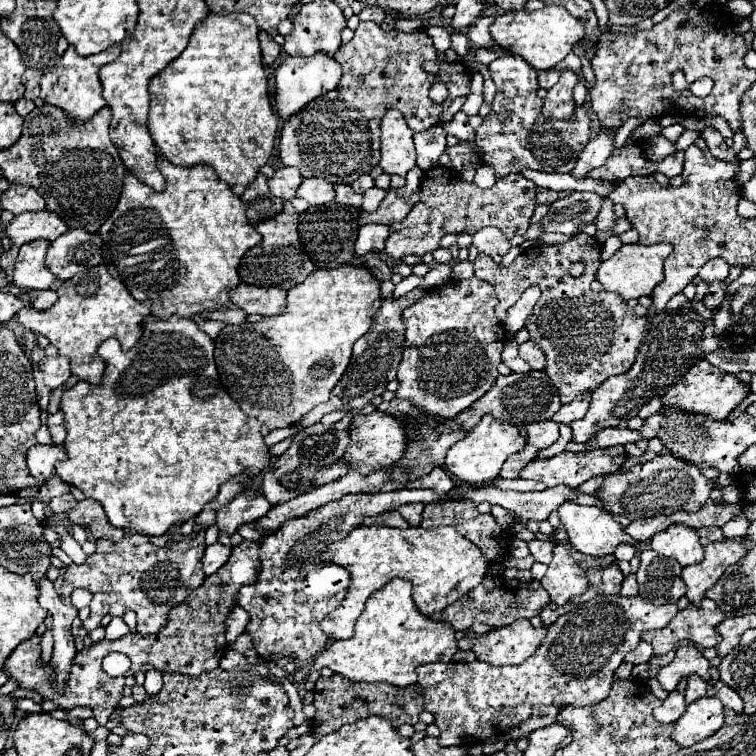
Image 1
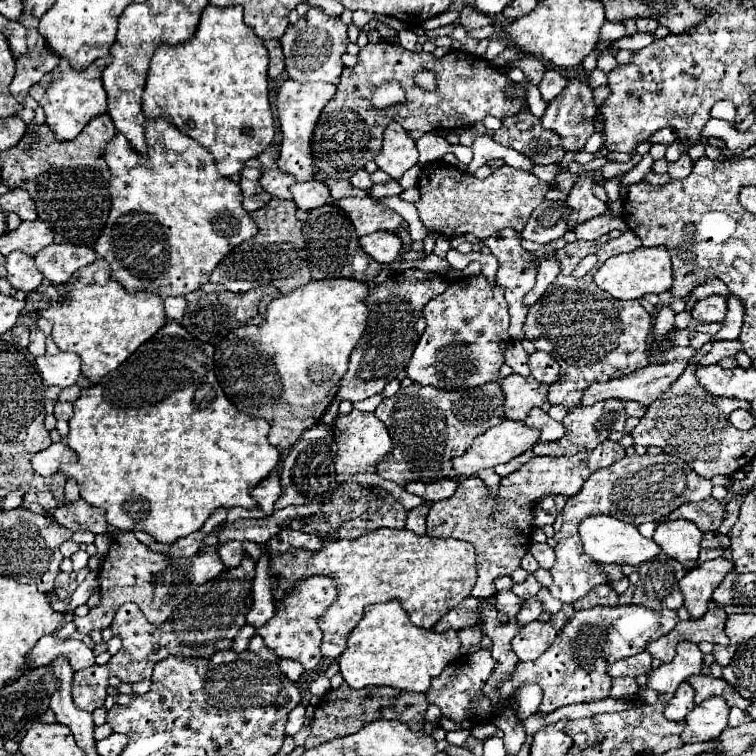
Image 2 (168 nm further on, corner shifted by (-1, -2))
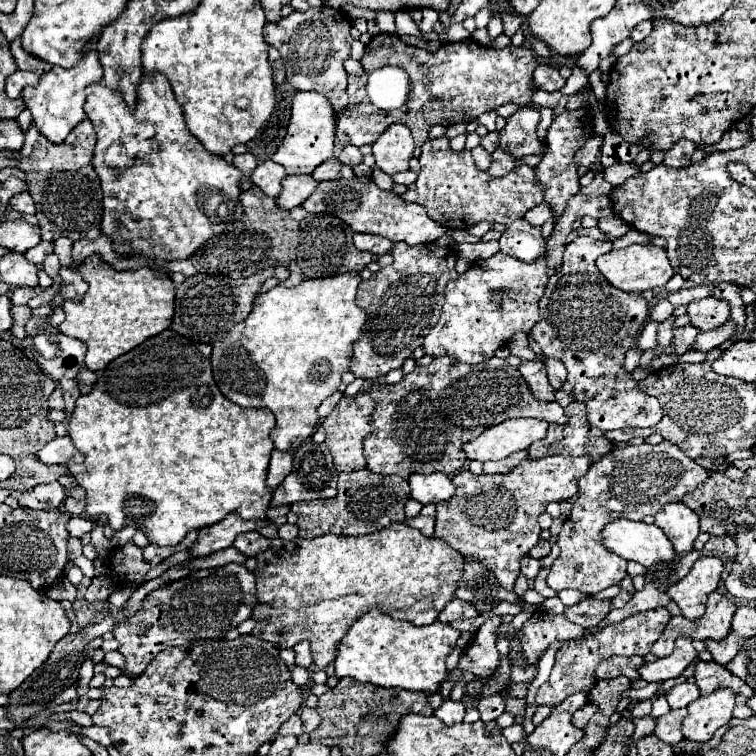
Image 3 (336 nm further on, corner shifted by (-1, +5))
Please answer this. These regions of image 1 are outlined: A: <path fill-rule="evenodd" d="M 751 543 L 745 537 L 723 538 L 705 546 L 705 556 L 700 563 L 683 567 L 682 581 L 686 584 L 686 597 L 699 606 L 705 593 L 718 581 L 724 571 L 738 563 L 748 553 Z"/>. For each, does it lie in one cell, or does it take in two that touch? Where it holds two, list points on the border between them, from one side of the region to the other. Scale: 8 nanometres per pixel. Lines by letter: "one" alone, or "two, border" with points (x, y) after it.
A: one

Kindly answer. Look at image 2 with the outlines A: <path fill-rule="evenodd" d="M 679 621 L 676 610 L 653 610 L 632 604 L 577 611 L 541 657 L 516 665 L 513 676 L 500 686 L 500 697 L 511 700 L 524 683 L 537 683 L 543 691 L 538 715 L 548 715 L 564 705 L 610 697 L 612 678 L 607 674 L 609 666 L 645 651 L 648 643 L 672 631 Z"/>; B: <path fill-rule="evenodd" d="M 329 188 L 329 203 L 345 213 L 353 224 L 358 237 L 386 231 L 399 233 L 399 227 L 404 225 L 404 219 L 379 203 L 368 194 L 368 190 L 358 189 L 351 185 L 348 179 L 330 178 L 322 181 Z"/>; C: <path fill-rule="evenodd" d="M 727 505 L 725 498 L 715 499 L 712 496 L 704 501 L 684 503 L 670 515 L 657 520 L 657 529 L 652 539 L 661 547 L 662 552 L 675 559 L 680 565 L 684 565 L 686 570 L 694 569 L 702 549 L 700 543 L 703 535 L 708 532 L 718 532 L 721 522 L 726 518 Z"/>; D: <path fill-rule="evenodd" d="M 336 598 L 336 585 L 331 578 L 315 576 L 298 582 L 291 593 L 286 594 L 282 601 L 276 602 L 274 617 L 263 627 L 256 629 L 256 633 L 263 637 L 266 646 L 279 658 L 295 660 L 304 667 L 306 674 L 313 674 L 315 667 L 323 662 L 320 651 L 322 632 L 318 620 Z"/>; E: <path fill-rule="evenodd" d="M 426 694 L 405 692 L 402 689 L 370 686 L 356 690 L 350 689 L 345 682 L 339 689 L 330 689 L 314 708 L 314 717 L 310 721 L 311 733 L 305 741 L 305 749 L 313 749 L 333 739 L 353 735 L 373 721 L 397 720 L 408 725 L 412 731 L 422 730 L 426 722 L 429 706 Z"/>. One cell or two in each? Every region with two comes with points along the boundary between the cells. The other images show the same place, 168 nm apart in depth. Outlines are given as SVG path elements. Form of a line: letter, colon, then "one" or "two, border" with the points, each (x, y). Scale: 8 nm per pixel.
A: one
B: two, border (368, 194), (361, 197), (345, 196), (343, 198), (330, 198)
C: two, border (657, 524), (662, 520), (686, 518), (703, 534)
D: one
E: one

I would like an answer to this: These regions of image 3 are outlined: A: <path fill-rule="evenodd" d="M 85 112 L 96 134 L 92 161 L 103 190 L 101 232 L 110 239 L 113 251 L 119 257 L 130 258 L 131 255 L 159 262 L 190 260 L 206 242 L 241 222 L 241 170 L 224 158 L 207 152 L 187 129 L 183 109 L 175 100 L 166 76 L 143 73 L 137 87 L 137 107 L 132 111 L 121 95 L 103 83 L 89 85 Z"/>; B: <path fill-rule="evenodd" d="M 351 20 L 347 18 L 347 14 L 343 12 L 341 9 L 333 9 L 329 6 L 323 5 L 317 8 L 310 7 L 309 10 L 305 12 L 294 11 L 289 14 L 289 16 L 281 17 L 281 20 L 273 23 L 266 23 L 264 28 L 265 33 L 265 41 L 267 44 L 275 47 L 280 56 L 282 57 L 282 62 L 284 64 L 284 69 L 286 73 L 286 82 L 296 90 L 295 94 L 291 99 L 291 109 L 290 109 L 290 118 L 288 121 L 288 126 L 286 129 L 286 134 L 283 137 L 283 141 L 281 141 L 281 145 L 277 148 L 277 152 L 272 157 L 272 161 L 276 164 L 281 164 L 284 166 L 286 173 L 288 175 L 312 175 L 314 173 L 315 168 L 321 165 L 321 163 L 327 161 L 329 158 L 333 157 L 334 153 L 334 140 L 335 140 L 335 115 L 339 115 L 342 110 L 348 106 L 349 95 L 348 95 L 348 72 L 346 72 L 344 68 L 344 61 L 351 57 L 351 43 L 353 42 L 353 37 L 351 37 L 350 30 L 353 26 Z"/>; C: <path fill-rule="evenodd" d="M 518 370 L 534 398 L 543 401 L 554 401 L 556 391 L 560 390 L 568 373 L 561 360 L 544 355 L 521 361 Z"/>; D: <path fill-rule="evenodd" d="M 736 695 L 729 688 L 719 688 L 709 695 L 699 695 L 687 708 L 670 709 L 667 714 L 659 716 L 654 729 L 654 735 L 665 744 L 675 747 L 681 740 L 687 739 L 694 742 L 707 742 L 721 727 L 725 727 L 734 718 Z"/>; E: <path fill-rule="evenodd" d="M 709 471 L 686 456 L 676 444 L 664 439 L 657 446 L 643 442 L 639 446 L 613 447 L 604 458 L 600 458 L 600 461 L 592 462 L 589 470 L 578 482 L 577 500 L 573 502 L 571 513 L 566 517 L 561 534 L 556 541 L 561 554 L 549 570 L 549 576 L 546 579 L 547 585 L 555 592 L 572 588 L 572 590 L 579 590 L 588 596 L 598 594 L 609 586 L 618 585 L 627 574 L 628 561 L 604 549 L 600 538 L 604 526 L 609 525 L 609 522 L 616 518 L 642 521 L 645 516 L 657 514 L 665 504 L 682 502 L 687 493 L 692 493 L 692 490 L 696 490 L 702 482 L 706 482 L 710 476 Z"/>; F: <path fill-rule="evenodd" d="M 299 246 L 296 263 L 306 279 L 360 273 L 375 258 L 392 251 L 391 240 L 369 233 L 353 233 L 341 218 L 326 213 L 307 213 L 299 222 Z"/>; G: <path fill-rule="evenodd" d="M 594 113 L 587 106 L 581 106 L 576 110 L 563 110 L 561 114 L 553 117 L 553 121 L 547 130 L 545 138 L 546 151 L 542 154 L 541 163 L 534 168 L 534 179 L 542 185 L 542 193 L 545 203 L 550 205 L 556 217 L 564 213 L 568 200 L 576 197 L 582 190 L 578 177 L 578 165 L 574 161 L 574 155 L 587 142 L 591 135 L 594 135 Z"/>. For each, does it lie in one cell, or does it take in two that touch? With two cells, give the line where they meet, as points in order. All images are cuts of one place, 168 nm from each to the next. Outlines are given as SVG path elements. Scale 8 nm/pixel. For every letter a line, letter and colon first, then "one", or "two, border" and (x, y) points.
A: one
B: two, border (296, 91), (301, 89), (322, 93), (329, 100), (329, 104), (335, 114)
C: two, border (541, 357), (547, 381), (556, 390)
D: two, border (687, 708), (687, 713), (681, 723), (681, 733), (684, 738)
E: one
F: two, border (353, 233), (351, 237), (352, 243), (359, 249), (369, 251), (375, 257)
G: one

